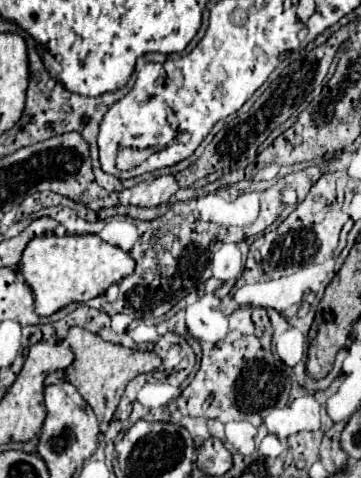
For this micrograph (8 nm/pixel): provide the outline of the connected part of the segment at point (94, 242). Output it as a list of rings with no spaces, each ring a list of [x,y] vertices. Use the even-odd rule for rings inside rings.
[[[44,235],[34,237],[20,261],[20,271],[34,293],[34,309],[48,317],[70,303],[84,303],[102,295],[112,283],[134,273],[134,259],[120,247],[104,243],[98,235]]]

